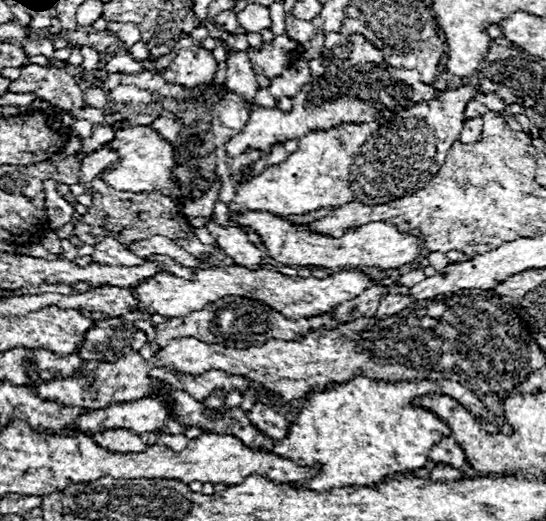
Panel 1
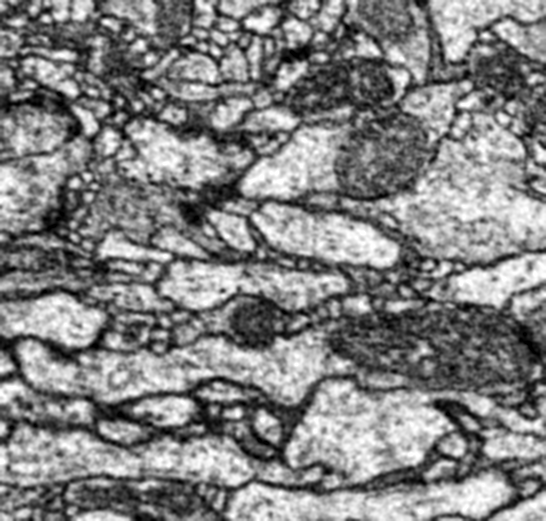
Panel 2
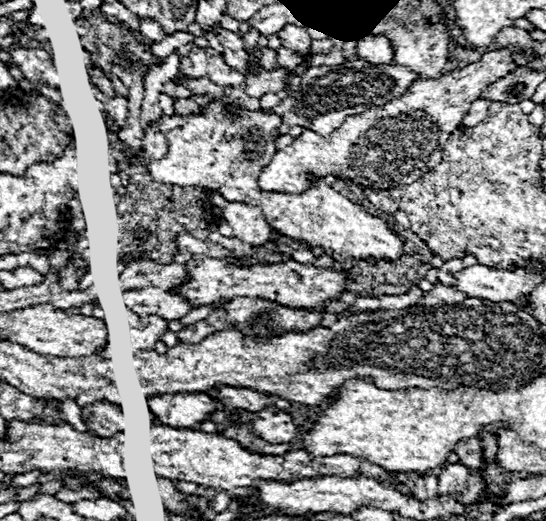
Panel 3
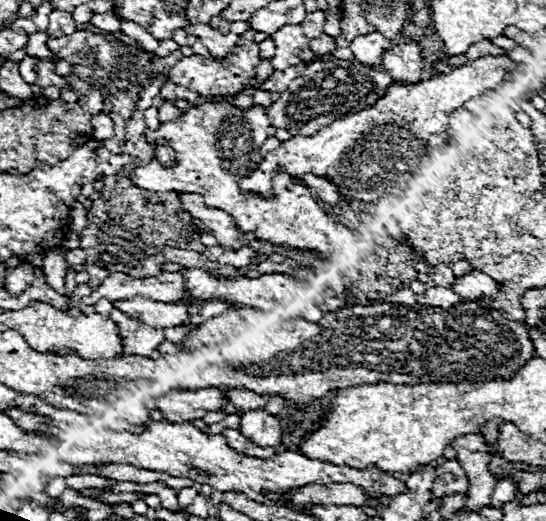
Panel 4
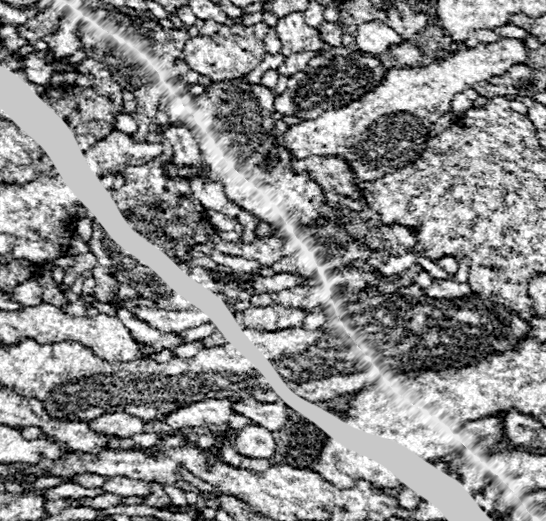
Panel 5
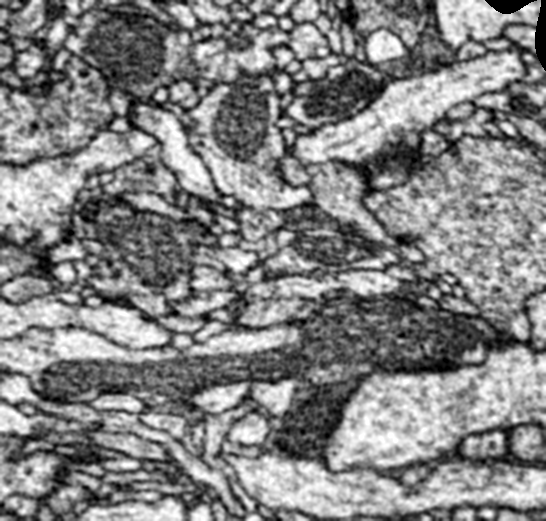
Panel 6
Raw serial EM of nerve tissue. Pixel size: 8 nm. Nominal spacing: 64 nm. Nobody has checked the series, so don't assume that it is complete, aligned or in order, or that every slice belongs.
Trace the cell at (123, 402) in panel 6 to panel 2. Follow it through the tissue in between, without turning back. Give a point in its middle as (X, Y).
(119, 429)

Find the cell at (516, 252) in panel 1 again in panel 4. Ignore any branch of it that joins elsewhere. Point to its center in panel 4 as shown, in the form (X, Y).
(475, 283)

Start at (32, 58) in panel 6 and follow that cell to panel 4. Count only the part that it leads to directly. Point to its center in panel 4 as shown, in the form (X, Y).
(8, 76)

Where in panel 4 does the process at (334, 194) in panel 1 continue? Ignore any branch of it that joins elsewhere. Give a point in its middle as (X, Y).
(377, 151)

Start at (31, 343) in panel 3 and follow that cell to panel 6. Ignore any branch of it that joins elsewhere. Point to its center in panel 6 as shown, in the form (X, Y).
(128, 327)

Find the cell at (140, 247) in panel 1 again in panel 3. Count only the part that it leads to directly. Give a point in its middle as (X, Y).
(189, 243)

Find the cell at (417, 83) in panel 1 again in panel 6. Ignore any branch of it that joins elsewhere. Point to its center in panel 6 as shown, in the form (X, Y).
(347, 90)

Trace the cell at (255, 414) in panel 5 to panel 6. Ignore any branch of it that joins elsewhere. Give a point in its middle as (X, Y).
(280, 397)

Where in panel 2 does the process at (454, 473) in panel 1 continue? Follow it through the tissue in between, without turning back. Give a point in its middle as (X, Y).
(439, 470)

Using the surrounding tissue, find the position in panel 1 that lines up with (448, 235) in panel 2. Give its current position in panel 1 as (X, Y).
(453, 231)

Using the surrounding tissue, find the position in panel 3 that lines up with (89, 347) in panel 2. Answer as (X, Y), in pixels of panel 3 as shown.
(73, 353)

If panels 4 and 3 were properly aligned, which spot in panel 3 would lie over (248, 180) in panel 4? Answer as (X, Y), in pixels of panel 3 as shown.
(267, 171)

